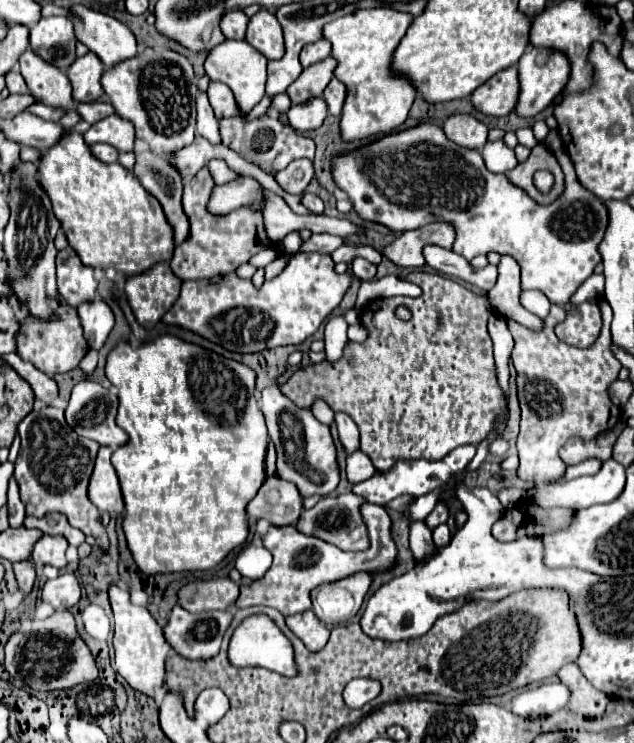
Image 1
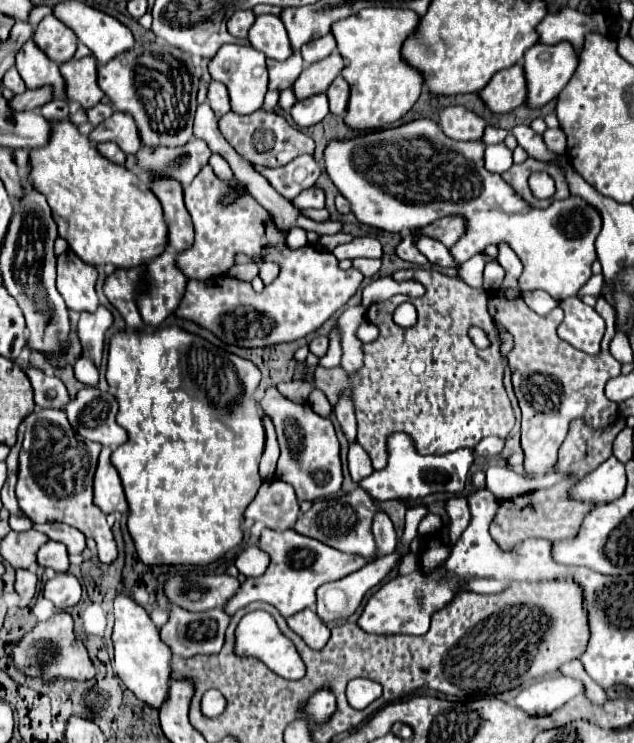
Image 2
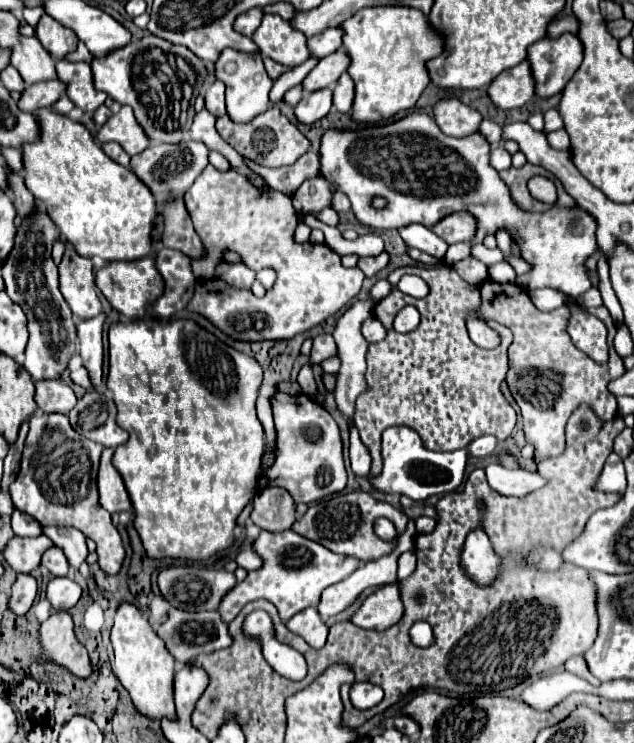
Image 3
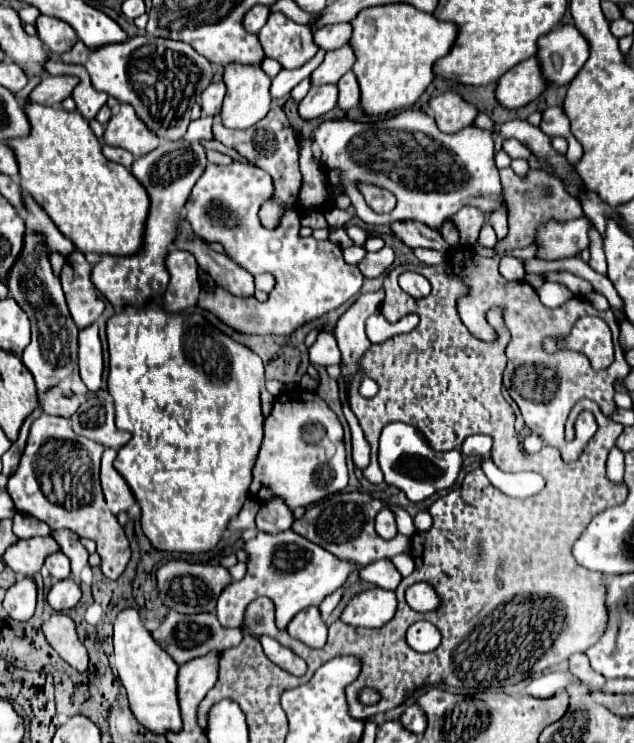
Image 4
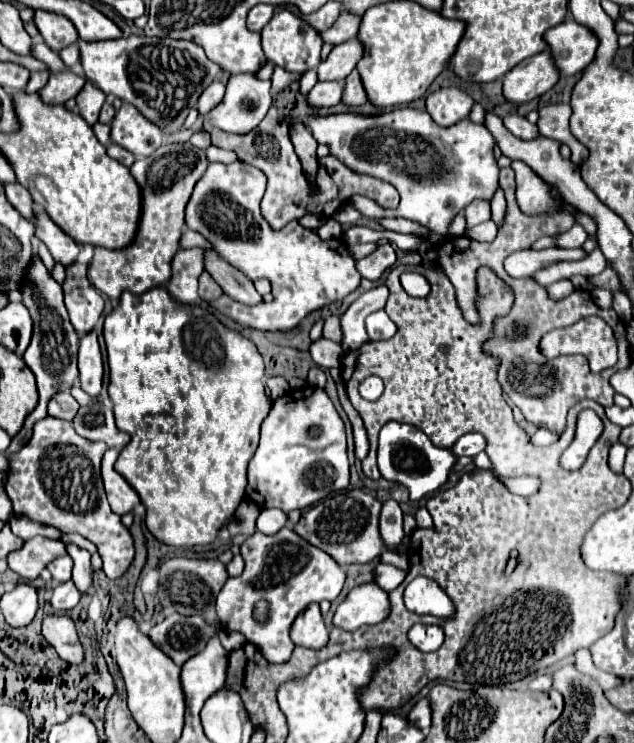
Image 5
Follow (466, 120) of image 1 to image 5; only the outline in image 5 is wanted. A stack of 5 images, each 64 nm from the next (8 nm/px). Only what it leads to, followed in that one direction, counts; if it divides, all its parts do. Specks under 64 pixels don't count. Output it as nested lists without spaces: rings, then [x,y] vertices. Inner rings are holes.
[[[440,88],[426,96],[426,110],[440,126],[452,126],[468,118],[474,100],[460,88]]]

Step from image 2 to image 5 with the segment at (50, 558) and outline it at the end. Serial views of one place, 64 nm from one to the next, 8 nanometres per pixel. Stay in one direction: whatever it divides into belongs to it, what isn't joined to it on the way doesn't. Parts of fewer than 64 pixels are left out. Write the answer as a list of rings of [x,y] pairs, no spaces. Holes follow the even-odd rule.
[[[70,556],[56,558],[48,564],[48,570],[56,582],[68,582],[72,578],[72,558]]]

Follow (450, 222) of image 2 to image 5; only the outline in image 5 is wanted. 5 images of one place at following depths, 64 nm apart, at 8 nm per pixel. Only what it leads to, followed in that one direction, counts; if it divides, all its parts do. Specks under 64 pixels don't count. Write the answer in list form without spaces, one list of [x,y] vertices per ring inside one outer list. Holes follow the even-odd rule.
[[[474,200],[466,206],[466,222],[468,222],[468,228],[476,226],[476,224],[482,224],[486,220],[490,220],[490,202],[488,200]]]

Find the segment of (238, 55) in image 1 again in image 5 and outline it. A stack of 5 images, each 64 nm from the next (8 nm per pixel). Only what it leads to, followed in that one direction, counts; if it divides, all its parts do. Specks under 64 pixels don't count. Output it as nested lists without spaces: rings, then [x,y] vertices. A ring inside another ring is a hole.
[[[236,74],[236,76],[230,76],[230,80],[228,80],[224,100],[216,108],[212,108],[208,114],[200,116],[200,120],[206,124],[204,128],[214,126],[224,132],[246,134],[262,122],[262,118],[270,110],[270,104],[272,104],[272,98],[270,98],[270,82],[268,80],[258,80],[254,74],[240,74],[240,76]]]

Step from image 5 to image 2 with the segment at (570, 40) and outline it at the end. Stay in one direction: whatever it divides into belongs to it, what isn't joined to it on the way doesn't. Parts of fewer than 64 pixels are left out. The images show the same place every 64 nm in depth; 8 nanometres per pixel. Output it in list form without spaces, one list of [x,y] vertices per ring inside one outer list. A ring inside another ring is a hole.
[[[538,42],[530,46],[524,54],[528,106],[540,108],[556,98],[572,78],[578,62],[578,54],[570,42],[558,42],[554,46]]]

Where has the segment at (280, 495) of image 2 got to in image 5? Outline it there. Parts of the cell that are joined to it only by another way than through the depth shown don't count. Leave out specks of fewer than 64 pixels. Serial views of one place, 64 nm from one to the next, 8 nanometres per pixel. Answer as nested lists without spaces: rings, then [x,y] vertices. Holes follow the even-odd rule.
[[[262,510],[258,516],[258,530],[264,534],[276,534],[286,524],[286,514],[282,510]]]

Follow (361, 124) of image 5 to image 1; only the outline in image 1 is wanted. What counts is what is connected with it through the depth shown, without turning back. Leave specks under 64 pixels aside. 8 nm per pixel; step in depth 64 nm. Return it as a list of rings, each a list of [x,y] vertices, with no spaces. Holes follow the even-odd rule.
[[[430,122],[382,136],[346,154],[332,156],[330,168],[336,186],[348,194],[356,214],[362,220],[378,222],[394,232],[426,226],[428,220],[452,222],[458,232],[452,246],[456,254],[468,260],[476,258],[478,254],[488,254],[490,250],[510,254],[522,268],[522,290],[542,290],[550,302],[564,306],[578,286],[594,272],[594,266],[600,264],[598,244],[604,236],[604,226],[608,226],[608,212],[604,210],[604,202],[592,196],[578,182],[568,152],[560,148],[554,152],[554,156],[566,174],[566,190],[550,206],[536,206],[536,202],[532,202],[524,190],[512,186],[504,174],[492,174],[486,170],[480,150],[458,146],[456,142],[448,140],[436,124]]]

